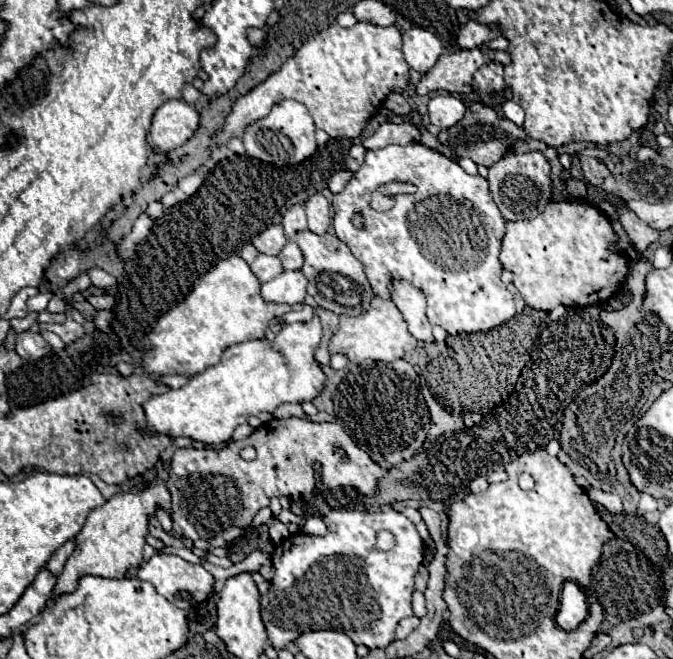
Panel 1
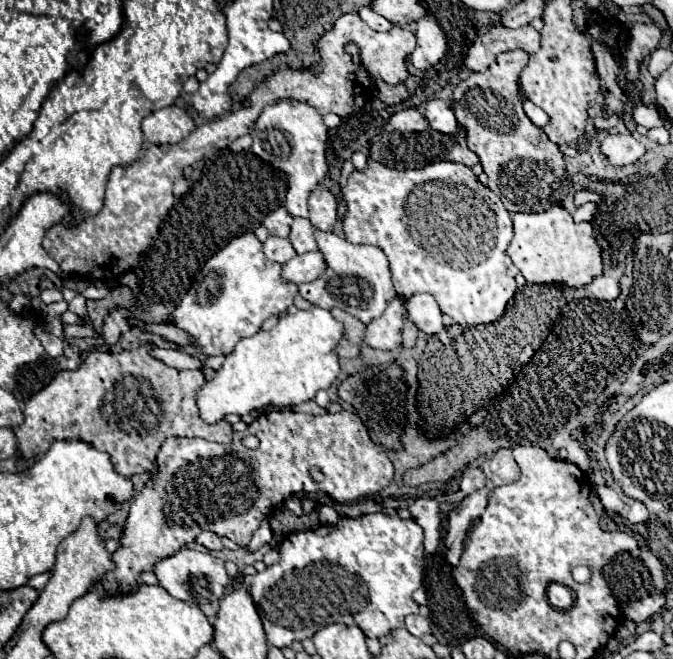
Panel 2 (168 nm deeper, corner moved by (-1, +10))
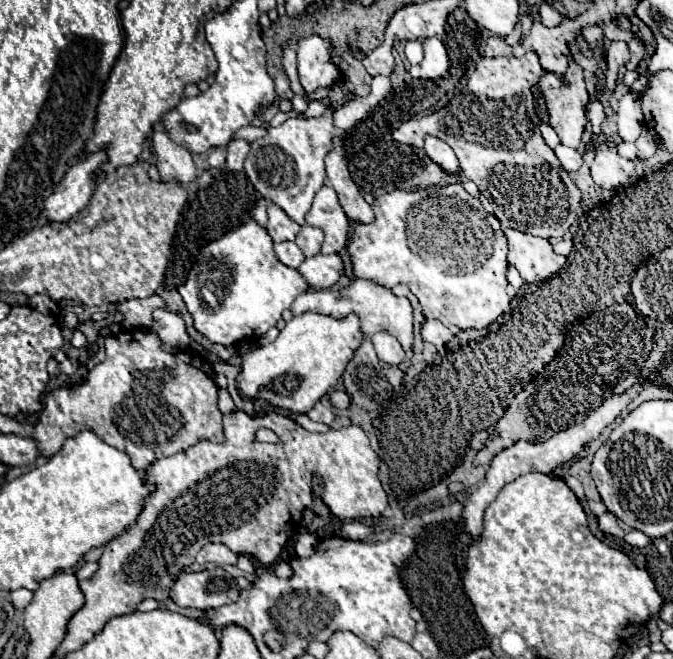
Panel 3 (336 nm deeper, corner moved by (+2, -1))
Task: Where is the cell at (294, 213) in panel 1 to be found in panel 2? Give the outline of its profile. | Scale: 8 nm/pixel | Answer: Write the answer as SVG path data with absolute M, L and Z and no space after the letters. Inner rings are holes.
M280 99L272 105L266 105L260 113L254 129L252 129L252 151L268 161L274 167L280 167L288 173L288 193L286 193L286 209L292 217L308 217L308 195L318 185L318 181L328 173L326 165L326 141L328 129L316 109L308 103L296 99Z

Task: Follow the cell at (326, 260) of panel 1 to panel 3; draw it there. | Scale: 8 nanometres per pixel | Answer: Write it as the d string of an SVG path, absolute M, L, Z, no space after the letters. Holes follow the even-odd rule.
M353 280L349 282L347 288L343 288L341 292L335 290L325 290L325 292L305 292L301 296L297 296L297 300L293 300L291 308L293 316L299 316L303 312L321 312L321 314L331 314L331 316L347 316L349 312L355 312L361 318L361 330L365 332L365 336L373 336L375 332L389 332L395 338L399 338L403 350L407 354L411 354L413 348L413 308L409 304L407 298L399 298L395 296L391 290L381 288L369 280Z

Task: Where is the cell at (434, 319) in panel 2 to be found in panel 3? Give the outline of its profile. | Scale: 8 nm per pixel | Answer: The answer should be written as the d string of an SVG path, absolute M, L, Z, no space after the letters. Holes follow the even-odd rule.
M425 320L425 324L421 326L421 336L425 342L431 342L435 346L443 346L451 342L449 328L445 328L439 320Z

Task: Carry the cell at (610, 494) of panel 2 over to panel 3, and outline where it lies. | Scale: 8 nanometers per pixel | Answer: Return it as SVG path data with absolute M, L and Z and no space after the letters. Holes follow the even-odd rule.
M605 512L601 518L599 518L599 528L605 532L605 534L611 534L615 538L623 538L625 532L621 530L621 526L617 524L617 518L609 512Z

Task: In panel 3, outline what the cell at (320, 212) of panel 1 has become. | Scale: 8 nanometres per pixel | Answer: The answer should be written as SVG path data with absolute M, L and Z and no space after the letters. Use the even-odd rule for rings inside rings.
M323 186L313 200L311 210L305 216L309 226L317 226L325 232L321 254L341 252L347 246L349 220L337 200L337 192L331 186Z

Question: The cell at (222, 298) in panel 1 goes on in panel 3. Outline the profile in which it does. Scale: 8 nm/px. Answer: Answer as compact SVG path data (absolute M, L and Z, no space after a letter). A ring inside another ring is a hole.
M249 218L243 224L231 228L221 238L205 244L199 250L195 264L187 274L187 280L179 288L179 294L183 296L183 302L189 310L189 314L193 316L197 330L203 336L207 336L213 344L231 346L239 340L261 338L269 328L273 328L281 320L281 312L285 308L289 308L291 302L299 294L303 294L307 288L309 288L309 284L301 276L301 272L281 264L279 258L275 256L273 240L271 240L267 228L259 226L255 218Z

